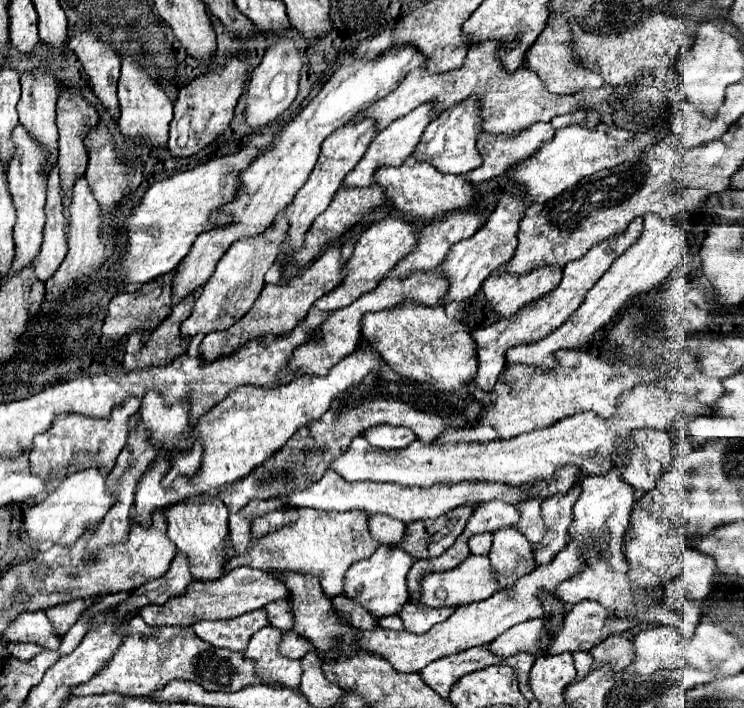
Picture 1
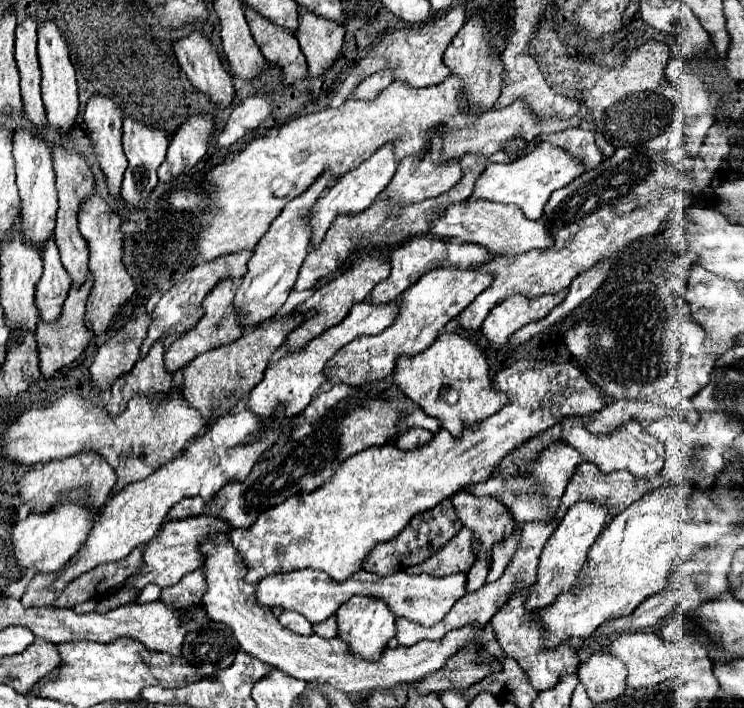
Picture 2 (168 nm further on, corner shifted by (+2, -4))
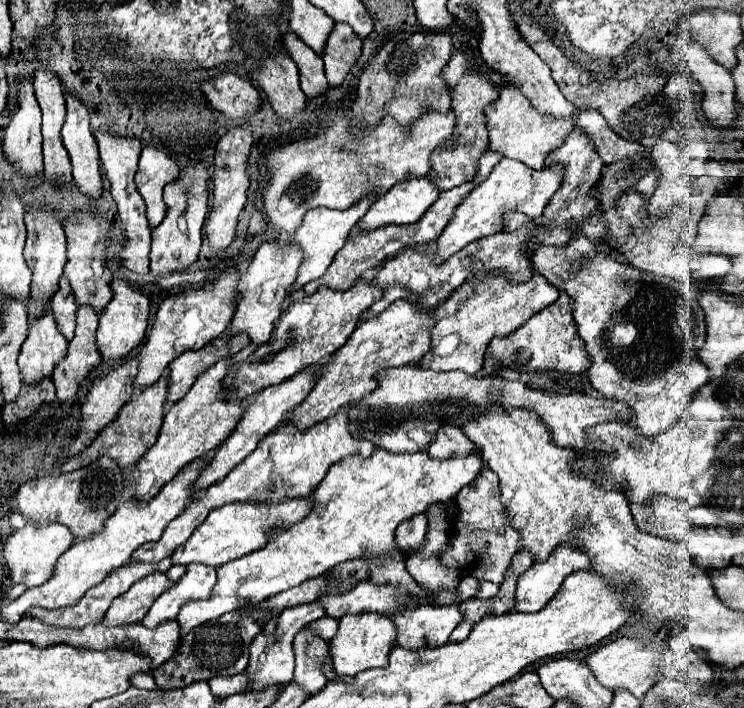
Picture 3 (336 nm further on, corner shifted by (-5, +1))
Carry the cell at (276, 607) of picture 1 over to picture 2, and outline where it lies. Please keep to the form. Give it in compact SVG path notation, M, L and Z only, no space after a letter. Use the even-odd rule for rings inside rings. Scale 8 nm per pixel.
M282 612L278 620L280 620L288 630L292 630L292 632L296 632L296 634L306 634L306 636L312 634L312 624L310 624L302 614Z

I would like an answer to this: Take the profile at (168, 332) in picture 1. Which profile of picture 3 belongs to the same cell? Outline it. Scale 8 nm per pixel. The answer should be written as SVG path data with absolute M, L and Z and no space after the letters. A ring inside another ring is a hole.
M161 379L151 387L145 387L141 391L135 391L131 401L119 411L119 419L115 419L97 439L95 443L83 453L77 455L77 459L69 459L61 465L63 473L69 471L77 471L81 467L87 467L89 463L93 463L93 459L99 459L101 455L109 455L111 459L117 461L117 465L121 469L127 469L129 465L135 465L149 447L153 447L153 443L157 441L159 429L161 429L161 419L163 419L163 407L165 407L165 399L167 399L167 381Z

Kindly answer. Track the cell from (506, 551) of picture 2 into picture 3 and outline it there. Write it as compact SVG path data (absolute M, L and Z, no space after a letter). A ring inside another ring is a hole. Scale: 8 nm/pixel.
M481 581L479 589L474 597L479 599L491 599L497 595L499 591L499 585L489 581Z

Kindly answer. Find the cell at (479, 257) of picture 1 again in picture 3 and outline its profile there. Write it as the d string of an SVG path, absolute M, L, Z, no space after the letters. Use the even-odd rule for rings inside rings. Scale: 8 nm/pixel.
M395 301L389 305L381 315L361 323L349 341L337 349L327 363L321 365L321 375L311 389L311 393L305 397L301 405L297 405L289 415L285 415L285 423L297 423L301 431L305 427L313 427L313 423L321 423L321 419L327 419L331 413L341 409L343 405L353 405L361 401L365 395L369 395L377 387L375 375L389 367L401 367L411 365L417 359L421 359L429 351L429 327L433 327L431 313L419 311L409 301Z

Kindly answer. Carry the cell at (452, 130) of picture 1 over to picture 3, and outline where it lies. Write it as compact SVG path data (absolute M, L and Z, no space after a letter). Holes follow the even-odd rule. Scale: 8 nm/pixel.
M429 177L405 179L381 195L373 207L369 207L365 219L359 219L355 229L373 231L385 225L417 223L437 197L439 189L431 183Z

